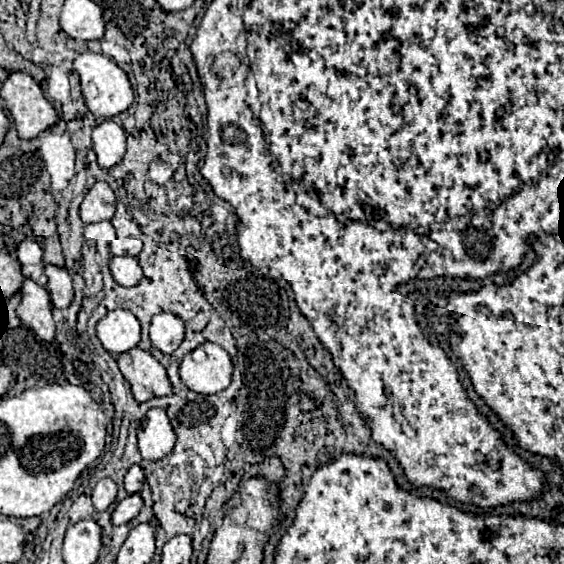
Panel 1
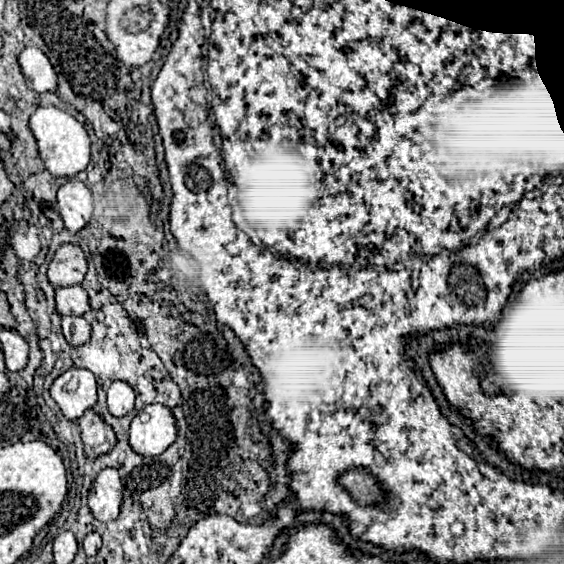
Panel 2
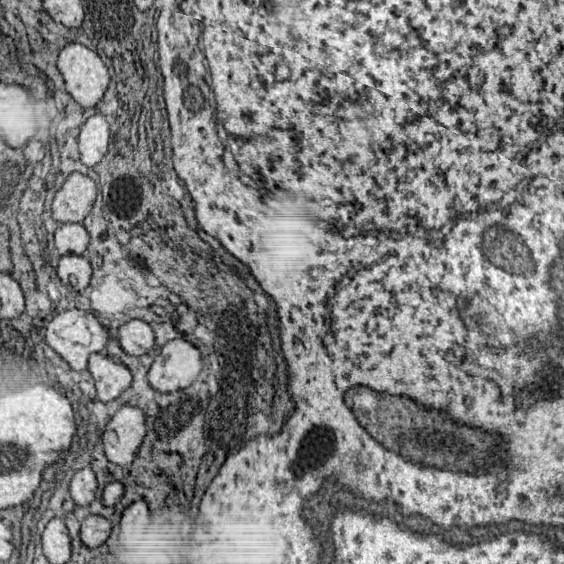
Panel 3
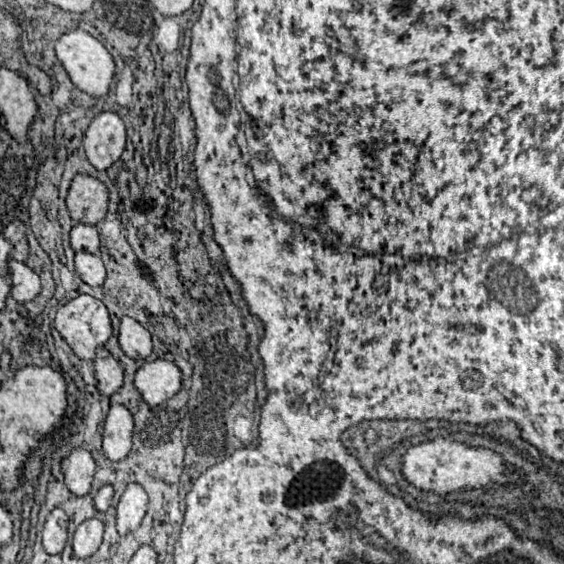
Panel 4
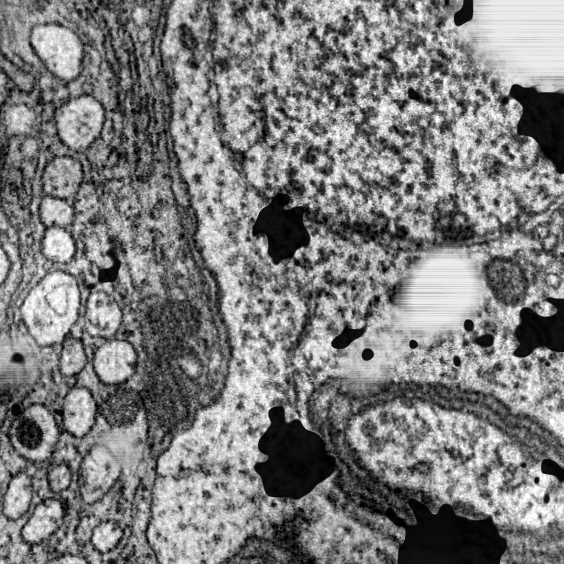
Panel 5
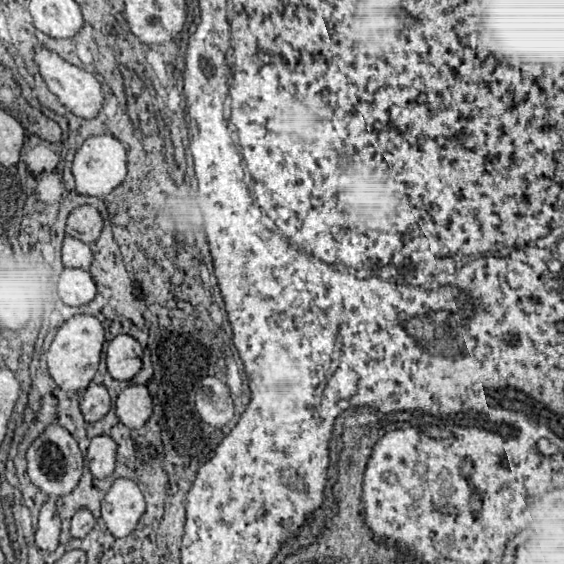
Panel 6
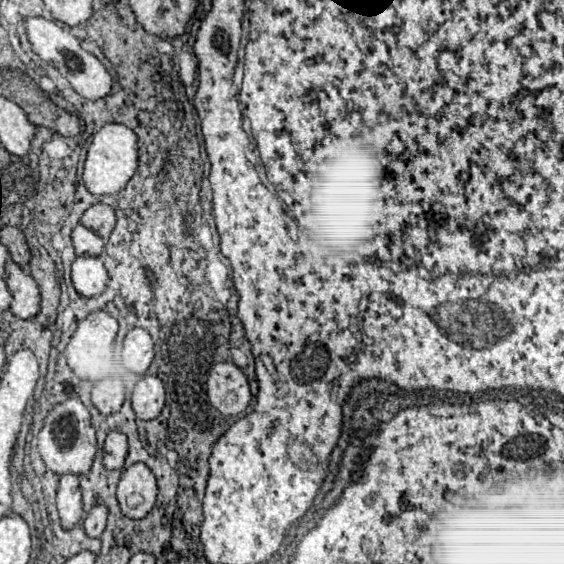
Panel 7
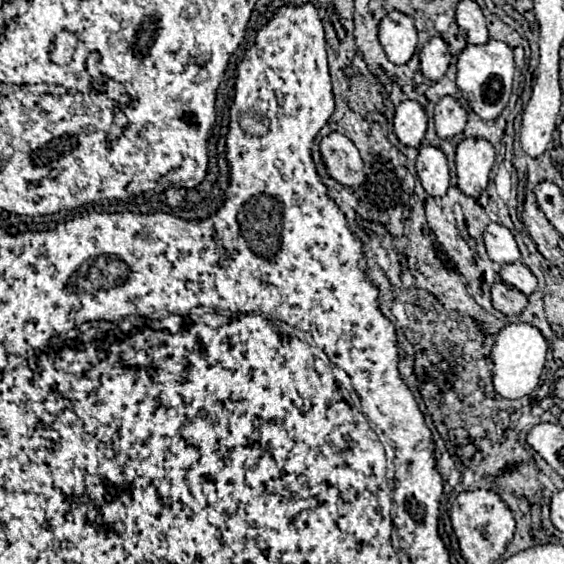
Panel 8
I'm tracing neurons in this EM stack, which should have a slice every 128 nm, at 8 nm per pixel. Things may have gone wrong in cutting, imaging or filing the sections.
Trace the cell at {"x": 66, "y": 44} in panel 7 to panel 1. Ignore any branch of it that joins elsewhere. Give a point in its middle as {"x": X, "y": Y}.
{"x": 107, "y": 90}

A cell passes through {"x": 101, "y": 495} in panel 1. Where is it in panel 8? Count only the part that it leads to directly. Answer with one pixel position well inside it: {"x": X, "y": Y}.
{"x": 485, "y": 71}

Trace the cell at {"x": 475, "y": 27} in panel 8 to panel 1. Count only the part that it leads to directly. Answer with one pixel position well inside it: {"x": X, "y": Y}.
{"x": 82, "y": 546}

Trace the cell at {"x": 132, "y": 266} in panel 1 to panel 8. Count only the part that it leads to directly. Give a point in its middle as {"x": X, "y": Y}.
{"x": 500, "y": 246}

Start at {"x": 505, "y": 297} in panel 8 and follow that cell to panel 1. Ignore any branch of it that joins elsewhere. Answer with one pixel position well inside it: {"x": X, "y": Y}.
{"x": 99, "y": 206}

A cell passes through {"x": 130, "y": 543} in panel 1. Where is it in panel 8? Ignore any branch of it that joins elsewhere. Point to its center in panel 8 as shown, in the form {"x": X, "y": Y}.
{"x": 397, "y": 37}

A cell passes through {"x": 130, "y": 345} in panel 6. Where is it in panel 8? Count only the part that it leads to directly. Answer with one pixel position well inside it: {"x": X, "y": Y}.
{"x": 432, "y": 170}

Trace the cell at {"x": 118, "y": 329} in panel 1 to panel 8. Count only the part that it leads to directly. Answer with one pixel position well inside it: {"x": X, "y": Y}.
{"x": 472, "y": 159}

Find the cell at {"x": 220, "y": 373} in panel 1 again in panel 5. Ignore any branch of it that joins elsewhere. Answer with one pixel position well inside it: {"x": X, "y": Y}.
{"x": 116, "y": 362}

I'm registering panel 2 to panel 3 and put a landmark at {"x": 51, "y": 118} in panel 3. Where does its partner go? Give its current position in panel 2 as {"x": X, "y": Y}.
{"x": 17, "y": 183}

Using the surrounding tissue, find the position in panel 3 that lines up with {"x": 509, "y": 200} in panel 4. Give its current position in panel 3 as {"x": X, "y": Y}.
{"x": 500, "y": 174}

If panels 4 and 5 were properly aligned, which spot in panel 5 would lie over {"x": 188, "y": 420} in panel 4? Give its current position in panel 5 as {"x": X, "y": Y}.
{"x": 160, "y": 391}

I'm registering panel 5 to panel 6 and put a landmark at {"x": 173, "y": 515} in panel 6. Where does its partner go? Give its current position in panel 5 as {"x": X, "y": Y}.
{"x": 142, "y": 475}

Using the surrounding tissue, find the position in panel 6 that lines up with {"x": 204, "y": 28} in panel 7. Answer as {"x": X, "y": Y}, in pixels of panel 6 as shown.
{"x": 186, "y": 40}

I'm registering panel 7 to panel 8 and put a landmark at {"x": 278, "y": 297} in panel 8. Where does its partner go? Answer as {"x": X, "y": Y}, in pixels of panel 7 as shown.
{"x": 311, "y": 266}

